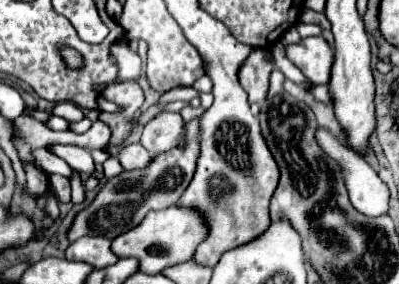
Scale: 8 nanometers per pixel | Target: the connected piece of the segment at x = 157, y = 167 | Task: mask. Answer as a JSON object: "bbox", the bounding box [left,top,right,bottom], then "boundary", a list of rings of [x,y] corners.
{"bbox":[67,117,199,243],"boundary":[[[199,117],[187,121],[187,131],[183,139],[185,139],[183,147],[175,147],[165,155],[155,155],[147,167],[123,171],[121,175],[111,177],[103,185],[103,189],[95,195],[91,205],[87,205],[75,215],[67,231],[69,243],[87,235],[103,235],[107,239],[115,239],[117,235],[137,227],[149,211],[159,211],[177,205],[179,197],[193,179],[195,165],[199,159]]]}

